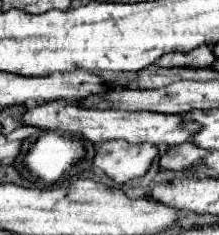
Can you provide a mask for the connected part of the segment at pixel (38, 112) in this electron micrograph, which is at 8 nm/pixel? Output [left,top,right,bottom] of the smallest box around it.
[23,100,201,144]

